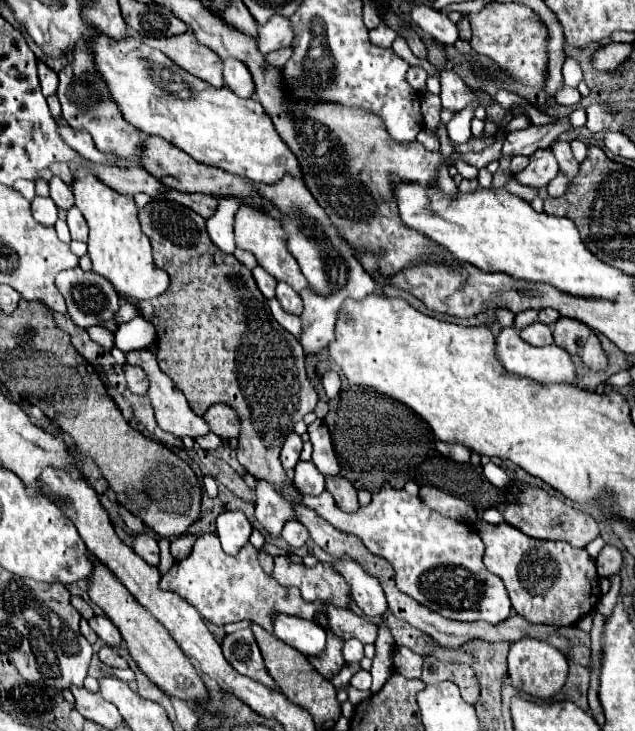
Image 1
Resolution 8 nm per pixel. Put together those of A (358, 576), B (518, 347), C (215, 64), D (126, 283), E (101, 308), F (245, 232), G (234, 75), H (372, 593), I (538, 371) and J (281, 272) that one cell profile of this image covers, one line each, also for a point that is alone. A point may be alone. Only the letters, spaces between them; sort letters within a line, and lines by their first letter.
A H
B I
C
D
E
F J
G

